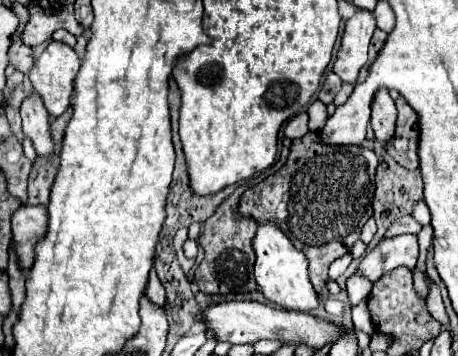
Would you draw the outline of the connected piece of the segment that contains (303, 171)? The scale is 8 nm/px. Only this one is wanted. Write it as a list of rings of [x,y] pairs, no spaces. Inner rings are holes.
[[[309,131],[307,135],[293,139],[289,161],[265,181],[249,187],[241,199],[241,215],[249,215],[255,221],[275,221],[283,233],[293,241],[293,245],[305,253],[309,259],[309,277],[319,295],[327,295],[325,279],[327,267],[341,255],[349,253],[351,245],[361,237],[361,229],[367,219],[373,215],[371,199],[375,191],[375,169],[377,169],[375,151],[359,145],[319,145],[319,135]]]

